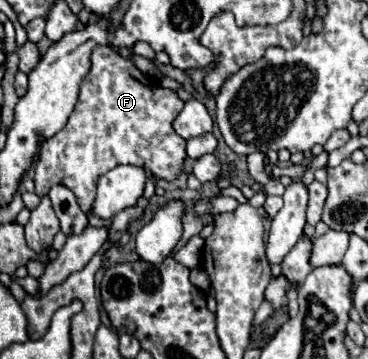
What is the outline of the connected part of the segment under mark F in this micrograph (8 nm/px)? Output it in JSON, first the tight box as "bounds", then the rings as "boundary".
{"bounds":[34,45,186,213],"boundary":[[[98,45],[90,55],[90,63],[92,63],[90,71],[80,85],[78,103],[76,103],[66,127],[42,145],[38,163],[36,163],[36,171],[34,171],[36,173],[34,175],[34,183],[36,183],[34,193],[36,195],[44,197],[50,191],[50,187],[64,185],[76,195],[78,205],[84,213],[88,213],[92,209],[92,203],[96,199],[98,177],[108,173],[110,169],[114,169],[118,165],[140,165],[140,167],[146,167],[156,177],[172,181],[178,177],[182,163],[186,159],[186,141],[180,135],[176,135],[176,131],[172,129],[172,121],[182,111],[184,101],[178,99],[178,95],[172,89],[158,87],[158,83],[154,79],[142,75],[134,67],[132,59],[120,57],[108,45]]]}

